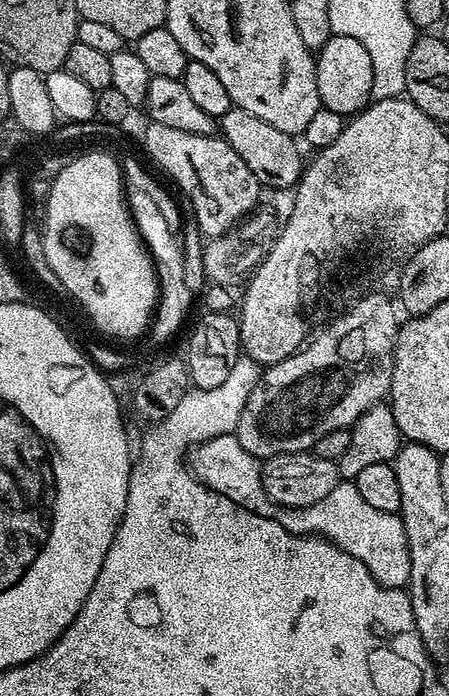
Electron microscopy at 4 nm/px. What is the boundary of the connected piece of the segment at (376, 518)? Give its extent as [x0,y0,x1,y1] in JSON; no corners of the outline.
[190,434,410,588]

